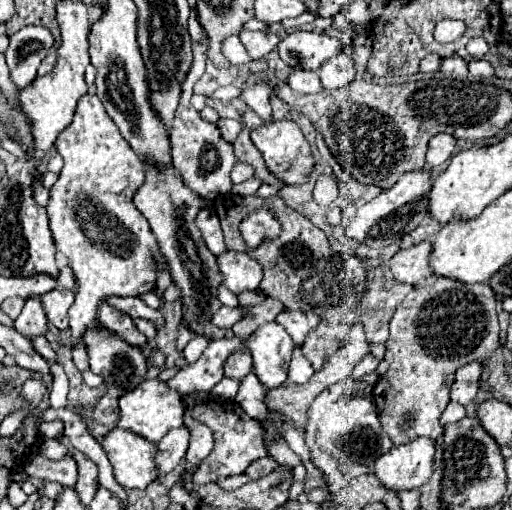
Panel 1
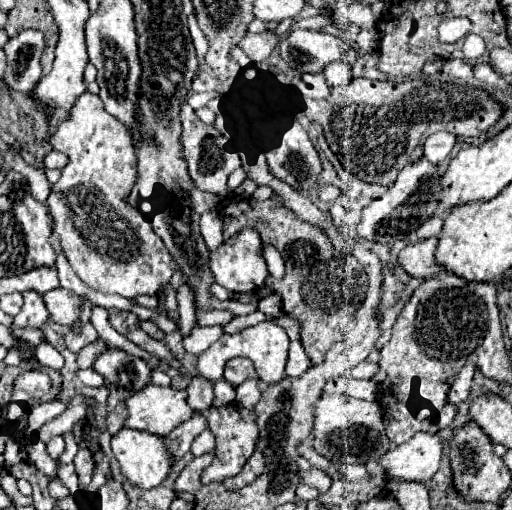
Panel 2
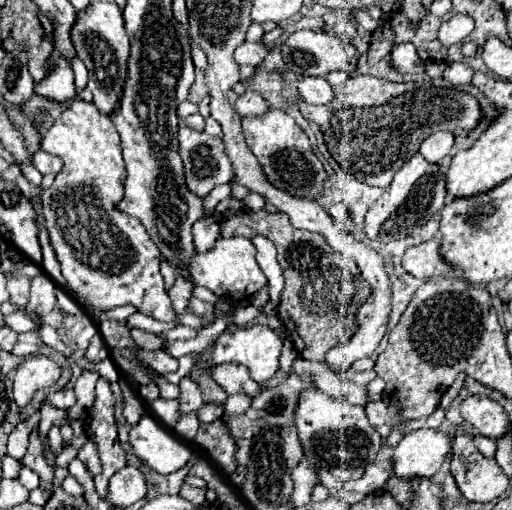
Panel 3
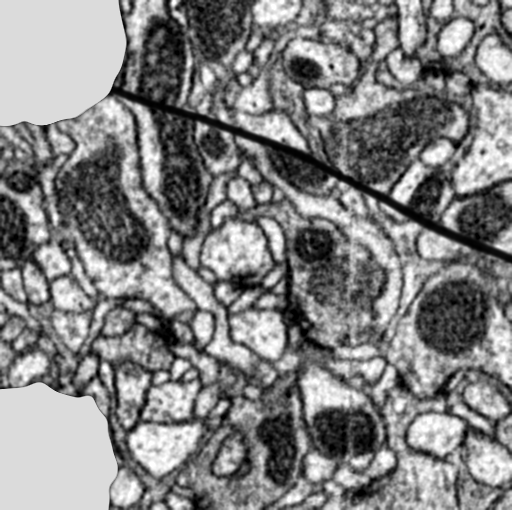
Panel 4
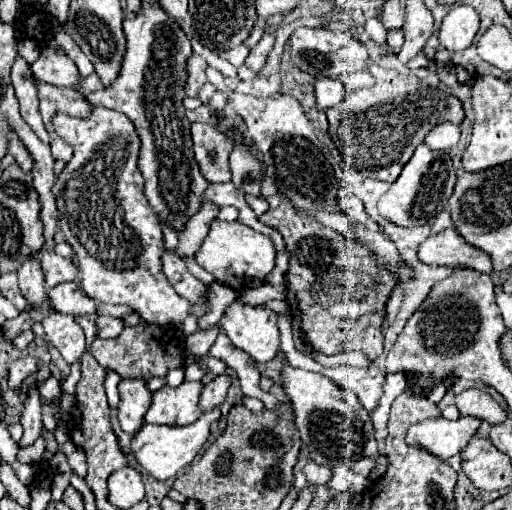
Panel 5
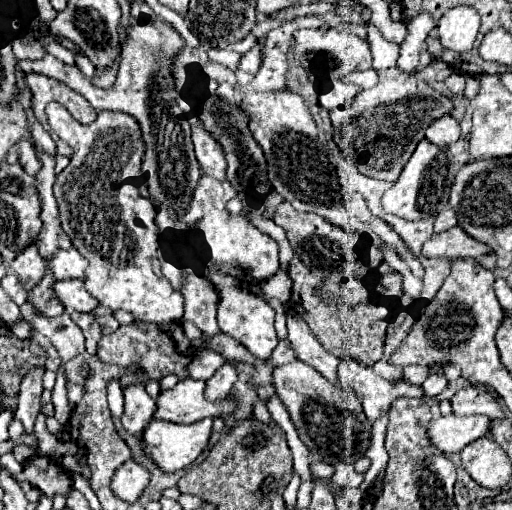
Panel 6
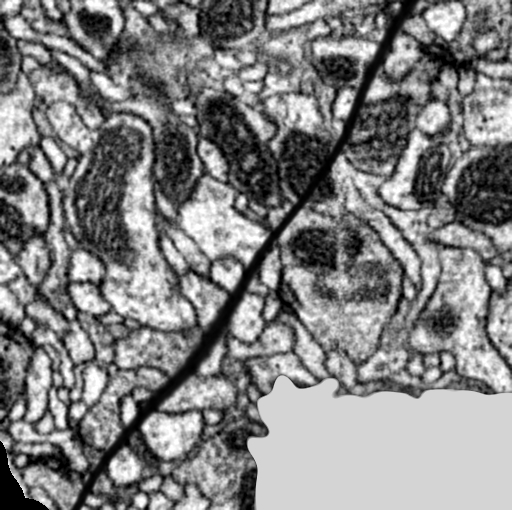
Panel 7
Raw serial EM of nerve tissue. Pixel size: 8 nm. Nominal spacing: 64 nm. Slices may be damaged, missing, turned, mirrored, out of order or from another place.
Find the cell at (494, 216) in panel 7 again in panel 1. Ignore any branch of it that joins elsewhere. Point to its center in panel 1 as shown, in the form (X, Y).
(472, 250)

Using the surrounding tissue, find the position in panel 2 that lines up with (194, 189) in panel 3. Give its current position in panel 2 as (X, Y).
(203, 181)

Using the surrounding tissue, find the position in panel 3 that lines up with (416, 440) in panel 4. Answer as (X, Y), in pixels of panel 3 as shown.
(408, 453)

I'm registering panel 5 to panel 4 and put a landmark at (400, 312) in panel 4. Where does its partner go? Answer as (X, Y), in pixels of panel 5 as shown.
(397, 320)

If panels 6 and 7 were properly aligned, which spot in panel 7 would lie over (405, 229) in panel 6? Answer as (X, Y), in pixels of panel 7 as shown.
(398, 225)

